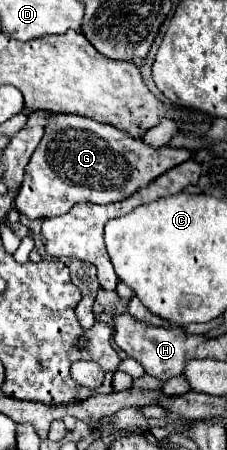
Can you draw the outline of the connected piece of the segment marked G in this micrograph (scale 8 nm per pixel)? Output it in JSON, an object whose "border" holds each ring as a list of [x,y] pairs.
{"border":[[[58,113],[48,119],[44,137],[26,165],[24,181],[16,195],[16,207],[28,219],[48,219],[48,217],[58,217],[58,215],[68,213],[76,203],[82,203],[82,201],[114,203],[114,201],[126,199],[140,187],[154,181],[164,171],[188,161],[190,157],[192,157],[190,151],[184,147],[164,145],[164,147],[154,149],[154,147],[146,145],[142,139],[132,139],[130,135],[118,131],[112,125],[104,125],[104,123],[98,123],[98,121],[80,117],[80,115]]]}

